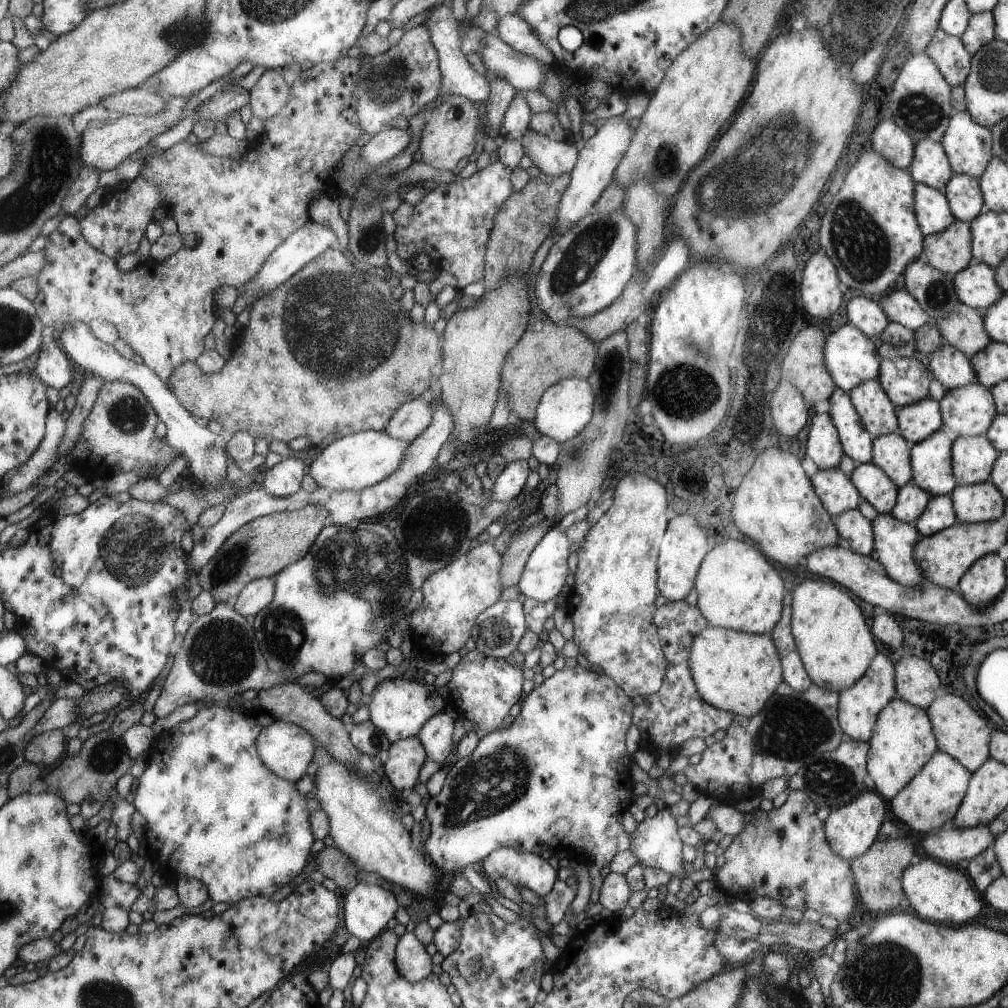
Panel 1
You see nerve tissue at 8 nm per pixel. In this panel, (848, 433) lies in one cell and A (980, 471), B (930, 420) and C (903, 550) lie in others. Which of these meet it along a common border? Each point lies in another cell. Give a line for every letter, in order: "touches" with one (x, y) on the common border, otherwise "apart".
A: apart
B: apart
C: apart

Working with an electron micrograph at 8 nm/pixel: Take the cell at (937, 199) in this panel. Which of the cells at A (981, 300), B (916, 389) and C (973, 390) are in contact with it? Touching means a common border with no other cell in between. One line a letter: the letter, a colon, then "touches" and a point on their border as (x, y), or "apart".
A: apart
B: apart
C: apart

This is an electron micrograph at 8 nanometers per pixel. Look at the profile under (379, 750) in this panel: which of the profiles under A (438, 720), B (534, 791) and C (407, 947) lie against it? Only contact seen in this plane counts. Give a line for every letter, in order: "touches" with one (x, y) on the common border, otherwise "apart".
A: apart
B: apart
C: apart

